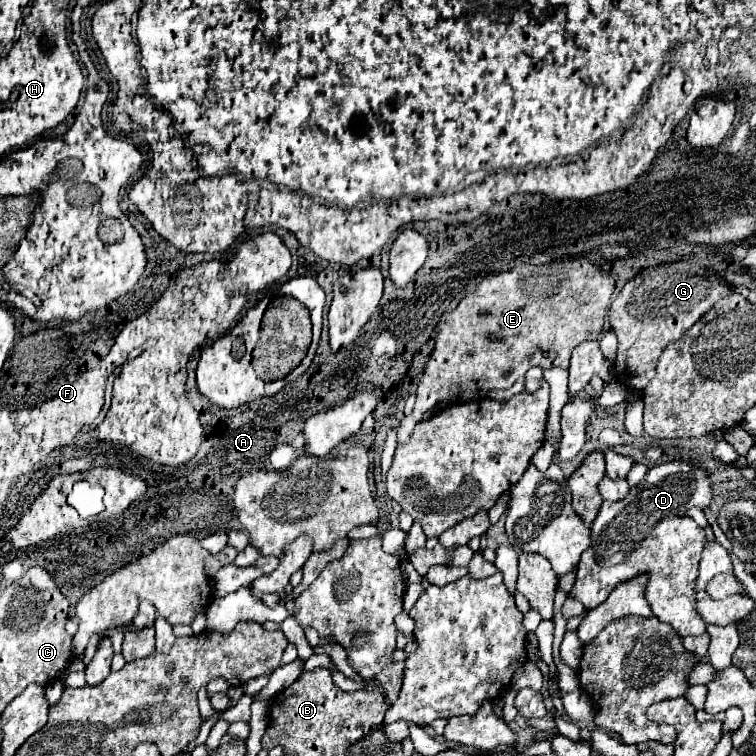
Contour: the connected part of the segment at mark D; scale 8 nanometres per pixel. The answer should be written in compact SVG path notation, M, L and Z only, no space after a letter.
M666 462L666 464L656 464L648 470L644 480L630 490L630 494L624 500L618 502L604 502L594 524L592 524L592 534L590 534L590 548L582 554L580 566L576 572L576 582L572 586L570 596L580 600L588 610L598 606L600 602L606 600L608 592L612 592L618 584L624 584L636 576L646 574L646 590L644 596L654 612L654 616L666 624L670 624L680 636L700 636L706 630L706 624L700 620L700 616L694 610L694 580L698 574L698 562L702 548L706 544L704 530L690 520L686 514L688 508L710 508L712 504L712 478L710 474L690 462Z

